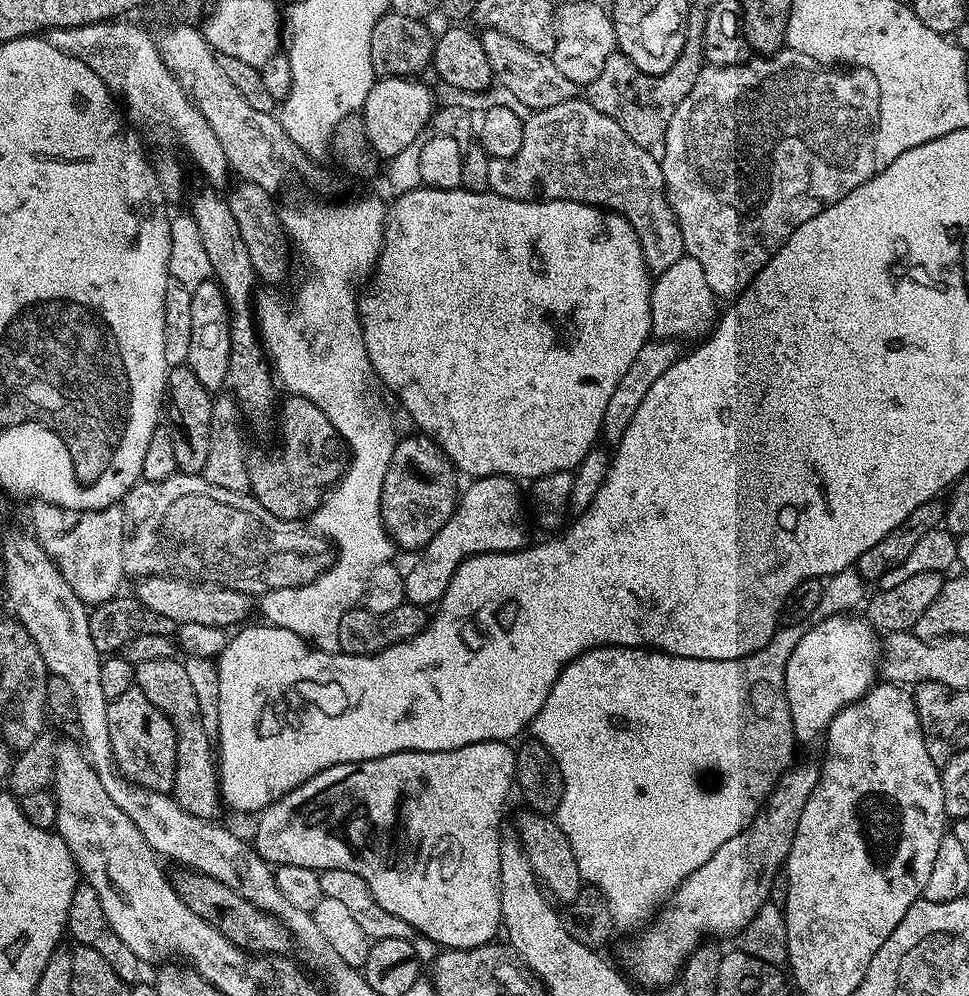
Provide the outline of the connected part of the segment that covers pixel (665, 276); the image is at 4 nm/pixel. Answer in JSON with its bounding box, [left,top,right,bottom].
[650,254,718,341]

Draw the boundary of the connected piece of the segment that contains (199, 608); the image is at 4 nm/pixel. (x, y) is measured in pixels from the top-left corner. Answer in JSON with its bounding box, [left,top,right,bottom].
[134,576,254,630]

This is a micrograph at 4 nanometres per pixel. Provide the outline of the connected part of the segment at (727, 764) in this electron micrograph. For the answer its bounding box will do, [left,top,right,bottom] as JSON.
[534,627,801,929]

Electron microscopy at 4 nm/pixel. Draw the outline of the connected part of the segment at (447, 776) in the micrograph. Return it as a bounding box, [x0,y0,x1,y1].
[254,740,516,950]

